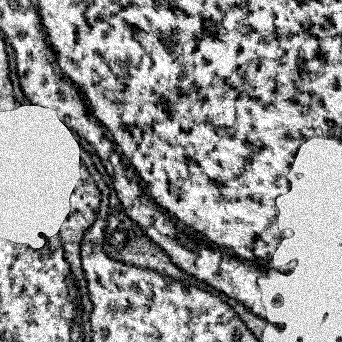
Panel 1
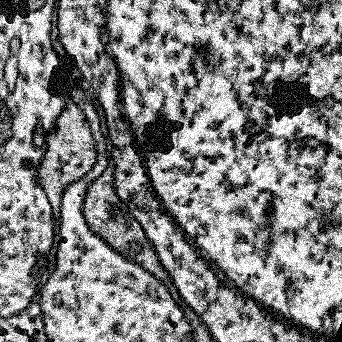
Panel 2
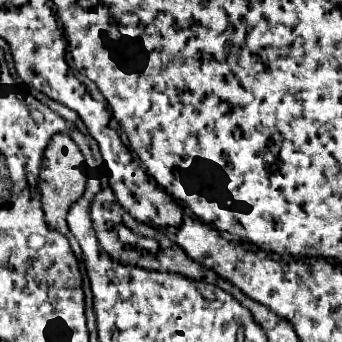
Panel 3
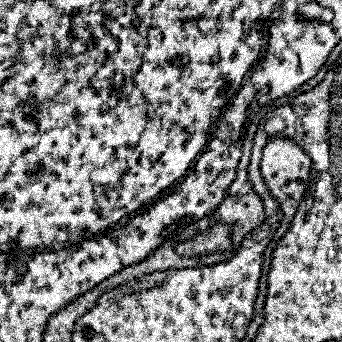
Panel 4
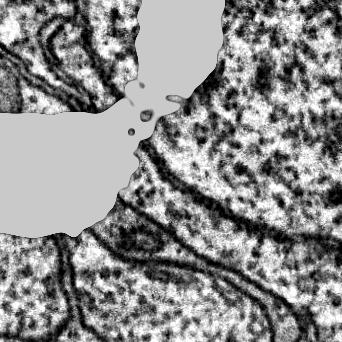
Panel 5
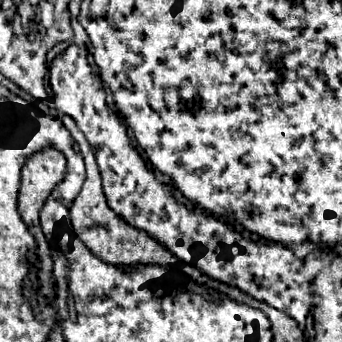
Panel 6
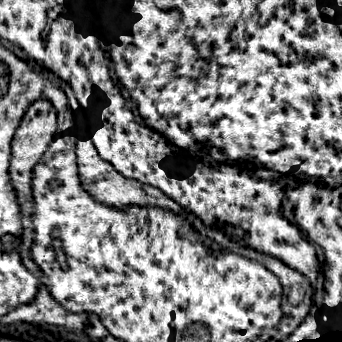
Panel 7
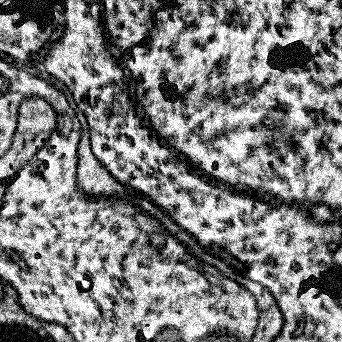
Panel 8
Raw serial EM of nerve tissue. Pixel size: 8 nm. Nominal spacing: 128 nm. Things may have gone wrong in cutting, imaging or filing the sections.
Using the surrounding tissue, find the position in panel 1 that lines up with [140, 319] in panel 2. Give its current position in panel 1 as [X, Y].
[193, 324]

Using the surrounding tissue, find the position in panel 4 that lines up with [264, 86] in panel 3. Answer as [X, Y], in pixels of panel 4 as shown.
[77, 86]

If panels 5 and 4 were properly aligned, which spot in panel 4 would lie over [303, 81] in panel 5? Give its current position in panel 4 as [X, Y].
[38, 81]

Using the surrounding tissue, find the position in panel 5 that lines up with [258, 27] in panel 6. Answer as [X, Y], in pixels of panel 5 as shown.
[265, 8]

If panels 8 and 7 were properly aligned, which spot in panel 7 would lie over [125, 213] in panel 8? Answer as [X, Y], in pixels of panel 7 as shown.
[144, 196]

